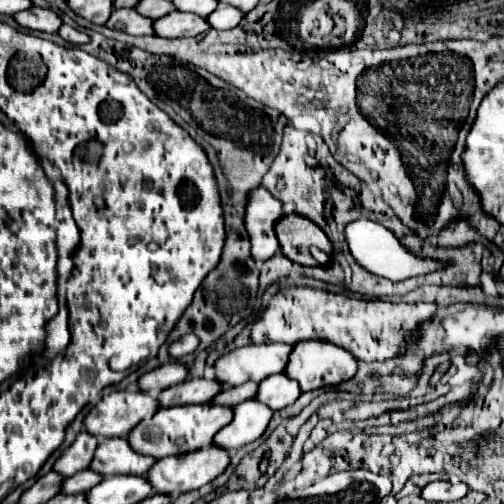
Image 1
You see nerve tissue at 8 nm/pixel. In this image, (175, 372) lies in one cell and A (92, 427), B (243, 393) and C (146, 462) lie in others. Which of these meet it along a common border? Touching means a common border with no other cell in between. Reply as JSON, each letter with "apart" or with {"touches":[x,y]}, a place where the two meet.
{"A":{"touches":[147,393]},"B":"apart","C":"apart"}

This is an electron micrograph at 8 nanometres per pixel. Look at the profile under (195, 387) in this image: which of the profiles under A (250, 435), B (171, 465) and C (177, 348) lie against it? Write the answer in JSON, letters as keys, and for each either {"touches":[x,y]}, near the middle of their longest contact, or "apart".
{"A":"apart","B":"apart","C":"apart"}

